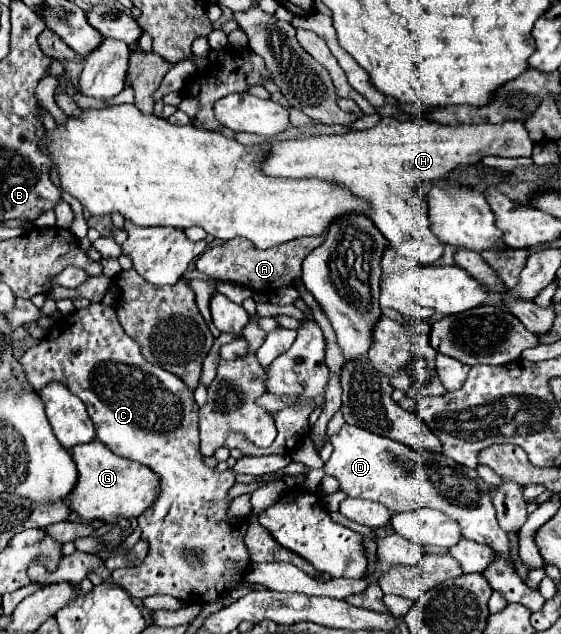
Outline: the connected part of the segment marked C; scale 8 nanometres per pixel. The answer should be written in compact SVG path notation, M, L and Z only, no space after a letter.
M90 303L86 309L78 309L78 311L70 313L70 315L60 317L56 325L58 325L58 327L50 329L48 335L46 335L38 345L30 347L30 349L20 357L20 365L22 365L24 373L26 373L28 383L30 383L36 391L38 391L40 387L48 385L50 381L60 381L60 383L64 383L76 397L80 397L80 399L84 401L86 411L88 411L90 419L94 421L96 437L98 437L112 453L122 455L122 457L128 457L128 459L134 459L134 461L140 461L142 465L150 467L150 469L160 477L160 487L158 487L158 497L156 497L156 501L150 505L150 509L146 509L146 511L138 517L138 525L140 525L140 529L142 529L142 539L148 541L148 545L150 545L148 555L146 555L144 563L138 567L116 569L116 571L112 573L112 581L114 581L116 585L120 585L122 589L126 589L126 591L128 591L132 597L136 597L136 599L144 599L144 597L150 597L150 595L172 595L172 597L176 597L176 599L180 599L180 601L184 601L184 603L188 603L188 605L192 605L192 603L194 603L194 605L204 605L204 603L210 603L210 601L222 597L222 595L224 595L224 587L226 587L224 571L226 571L228 563L230 563L230 561L240 561L240 569L242 569L242 571L248 567L248 559L250 559L250 557L248 557L248 551L246 551L246 545L244 545L244 535L246 535L246 523L248 523L248 521L246 521L246 519L232 519L232 517L226 515L226 507L228 507L226 493L228 493L228 489L234 485L234 473L232 473L230 469L224 471L224 473L218 473L218 471L214 471L212 467L204 465L204 461L202 461L202 455L200 455L200 449L198 449L198 447L200 447L200 441L198 441L198 437L200 437L200 433L198 433L198 407L196 407L196 403L194 403L192 391L190 391L178 377L174 377L172 373L168 373L168 371L164 371L162 367L156 367L156 365L148 363L148 361L144 361L144 357L142 357L142 353L140 353L136 341L134 341L132 337L124 335L124 329L122 329L122 325L118 323L118 317L116 317L114 307L104 307L102 303Z

